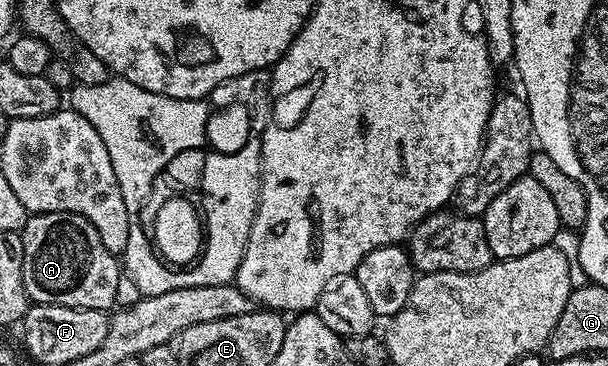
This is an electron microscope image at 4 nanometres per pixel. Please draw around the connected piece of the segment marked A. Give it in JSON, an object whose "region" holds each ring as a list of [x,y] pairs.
{"region":[[[49,212],[31,214],[21,231],[23,279],[27,297],[40,306],[110,311],[119,294],[121,262],[101,244],[97,228],[83,214]]]}

